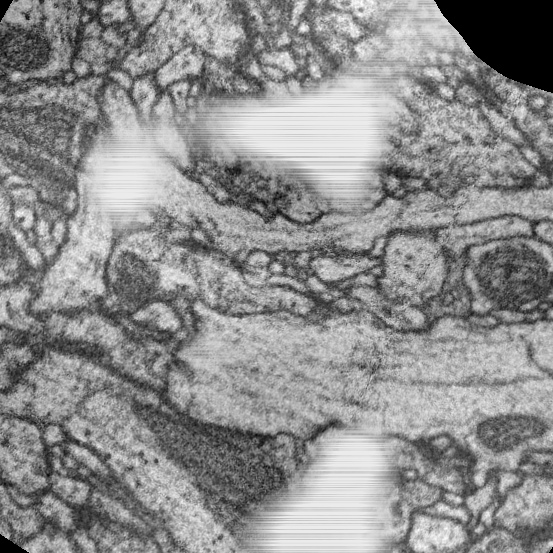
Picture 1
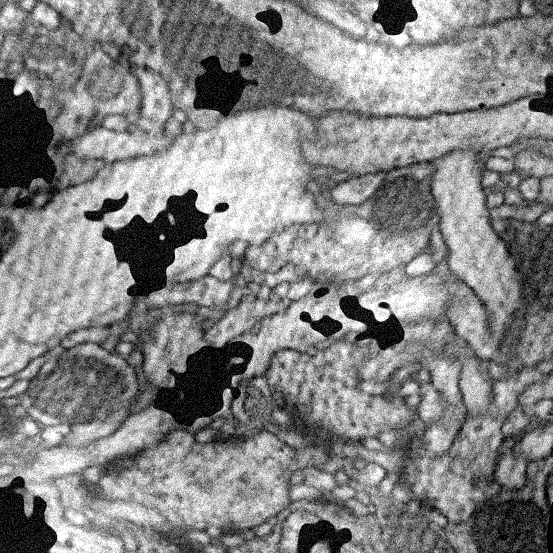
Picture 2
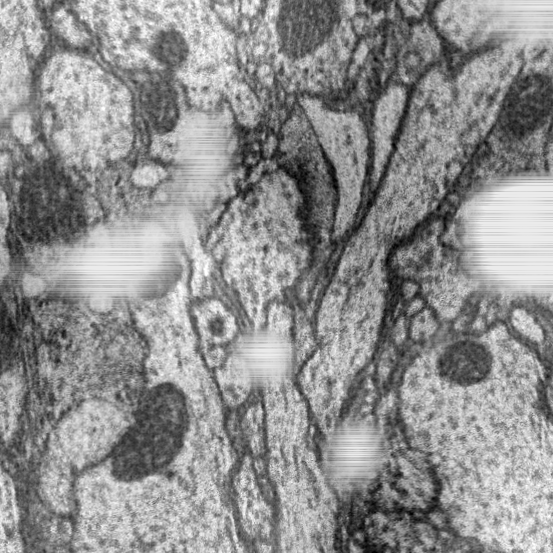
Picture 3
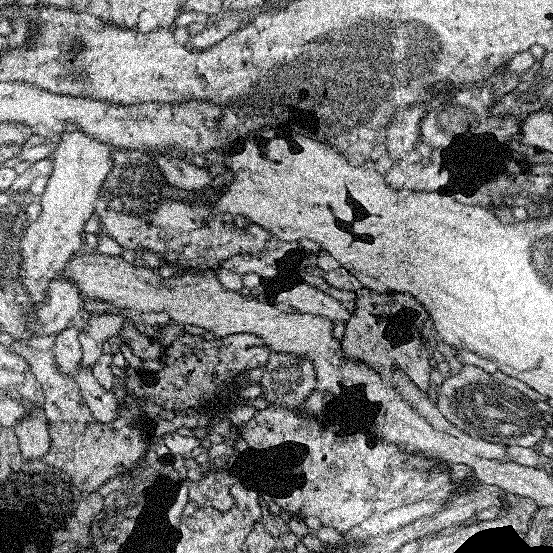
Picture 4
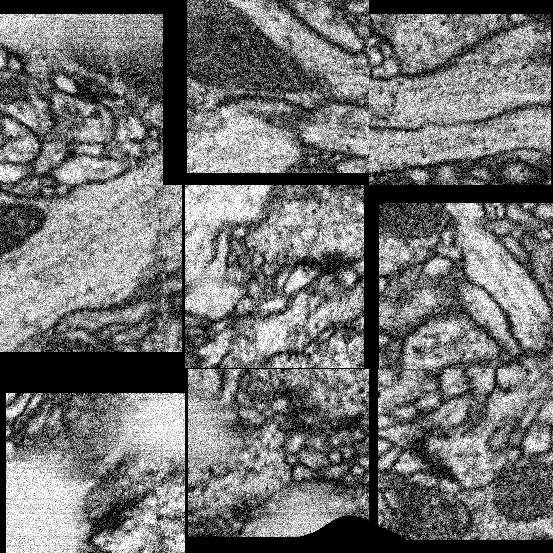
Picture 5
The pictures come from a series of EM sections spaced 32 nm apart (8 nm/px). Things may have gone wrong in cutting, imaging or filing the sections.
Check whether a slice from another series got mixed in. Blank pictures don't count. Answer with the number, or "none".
3

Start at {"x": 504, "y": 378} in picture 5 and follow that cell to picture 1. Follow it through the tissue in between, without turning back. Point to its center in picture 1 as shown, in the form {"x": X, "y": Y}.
{"x": 145, "y": 90}

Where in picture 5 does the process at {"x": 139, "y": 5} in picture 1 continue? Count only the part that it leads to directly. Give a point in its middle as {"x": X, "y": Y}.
{"x": 537, "y": 441}

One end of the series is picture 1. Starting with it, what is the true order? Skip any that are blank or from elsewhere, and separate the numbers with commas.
1, 4, 2, 5

